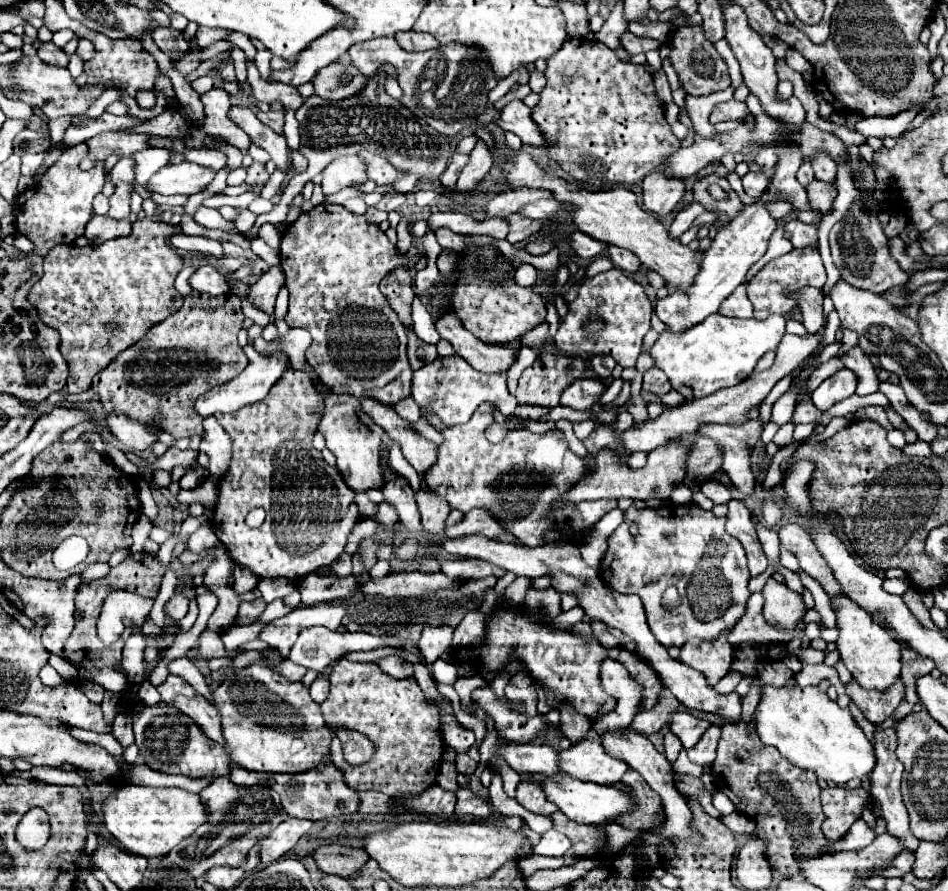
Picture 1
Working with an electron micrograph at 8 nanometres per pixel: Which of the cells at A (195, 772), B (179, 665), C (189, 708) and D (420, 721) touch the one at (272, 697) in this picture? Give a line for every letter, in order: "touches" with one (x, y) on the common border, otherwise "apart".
A: touches (227, 753)
B: touches (212, 695)
C: touches (220, 721)
D: touches (326, 726)

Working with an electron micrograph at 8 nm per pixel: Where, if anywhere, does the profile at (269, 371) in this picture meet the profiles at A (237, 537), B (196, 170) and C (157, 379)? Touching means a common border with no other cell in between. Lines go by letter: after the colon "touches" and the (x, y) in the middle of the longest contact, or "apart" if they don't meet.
A: touches (253, 402)
B: apart
C: touches (219, 384)

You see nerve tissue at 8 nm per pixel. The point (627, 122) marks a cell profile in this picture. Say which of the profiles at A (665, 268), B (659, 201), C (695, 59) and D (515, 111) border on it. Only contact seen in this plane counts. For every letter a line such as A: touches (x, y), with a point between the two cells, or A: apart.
A: touches (602, 188)
B: touches (648, 174)
C: apart
D: touches (540, 128)

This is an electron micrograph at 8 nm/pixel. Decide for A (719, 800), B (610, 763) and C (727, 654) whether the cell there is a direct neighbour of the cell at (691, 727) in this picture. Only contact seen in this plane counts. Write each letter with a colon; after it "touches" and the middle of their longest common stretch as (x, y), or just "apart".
A: apart
B: apart
C: apart

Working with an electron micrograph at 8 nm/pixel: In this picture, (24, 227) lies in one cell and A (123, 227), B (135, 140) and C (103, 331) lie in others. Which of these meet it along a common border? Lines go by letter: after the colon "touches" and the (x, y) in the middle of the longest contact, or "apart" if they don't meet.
A: touches (86, 224)
B: touches (89, 149)
C: touches (58, 244)

